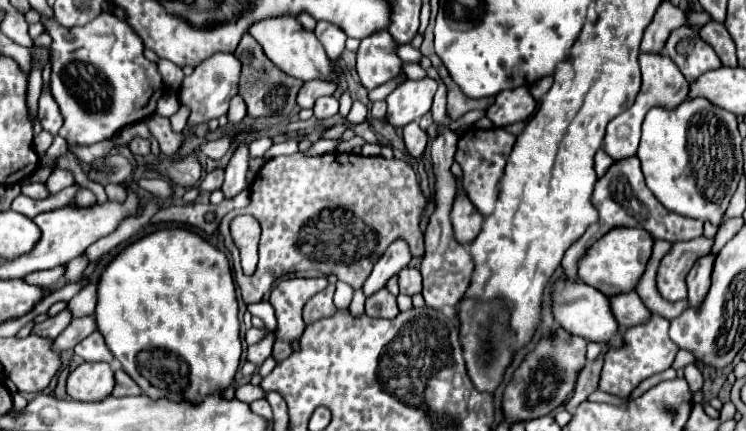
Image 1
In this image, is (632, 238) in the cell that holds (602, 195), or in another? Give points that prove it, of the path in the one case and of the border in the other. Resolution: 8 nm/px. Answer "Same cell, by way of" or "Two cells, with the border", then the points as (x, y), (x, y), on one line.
Two cells, with the border (581, 260), (584, 253), (595, 242), (598, 242), (602, 235), (609, 233), (610, 229), (614, 227), (645, 229), (652, 235), (653, 240)

